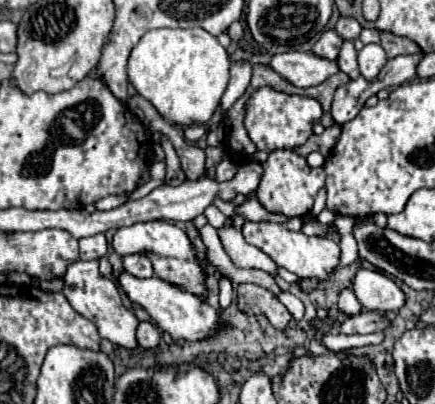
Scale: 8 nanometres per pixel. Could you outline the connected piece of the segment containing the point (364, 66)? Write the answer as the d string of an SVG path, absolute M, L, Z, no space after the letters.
M368 44L358 52L360 74L366 80L374 80L386 62L388 62L388 56L386 56L386 52L382 52L380 44Z

